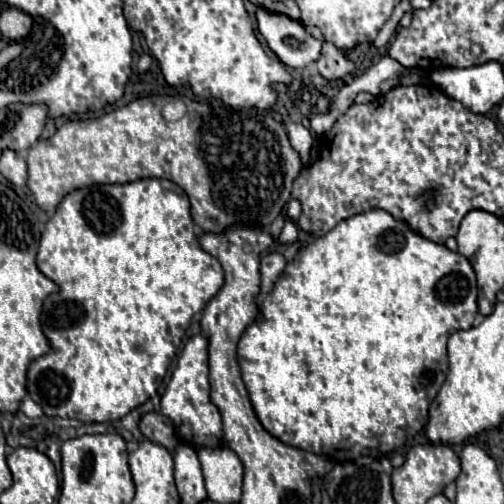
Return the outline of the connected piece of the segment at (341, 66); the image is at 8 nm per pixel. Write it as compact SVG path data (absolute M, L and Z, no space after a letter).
M332 43L322 45L322 55L316 65L318 65L320 75L328 81L340 79L346 73L354 73L355 71L355 65L352 65L352 61L348 61Z

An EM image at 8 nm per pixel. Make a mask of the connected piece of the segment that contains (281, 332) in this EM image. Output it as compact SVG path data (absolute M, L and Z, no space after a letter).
M372 209L340 221L332 231L328 231L324 237L314 239L294 257L294 261L286 265L284 273L276 281L274 291L260 303L260 313L256 321L244 331L238 341L238 365L242 369L242 377L260 423L282 443L296 449L312 451L316 455L326 455L334 461L358 459L362 455L380 457L396 451L426 425L428 405L440 391L448 373L446 341L454 331L464 331L474 325L478 313L476 297L476 275L466 257L450 251L446 245L438 245L416 235L406 223L394 219L390 213L382 209Z

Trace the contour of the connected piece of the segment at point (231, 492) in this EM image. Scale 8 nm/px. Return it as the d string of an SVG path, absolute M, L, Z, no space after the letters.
M196 447L208 497L216 503L238 503L242 497L244 465L228 447Z

